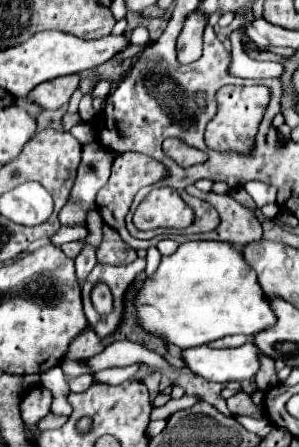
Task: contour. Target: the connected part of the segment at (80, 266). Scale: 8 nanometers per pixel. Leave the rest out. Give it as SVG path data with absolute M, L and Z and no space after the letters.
M85 245L85 247L81 249L81 253L75 257L77 277L79 277L79 281L81 281L81 283L85 281L85 277L89 275L89 271L91 271L91 269L97 265L95 251L97 251L97 247L93 247L93 245Z

